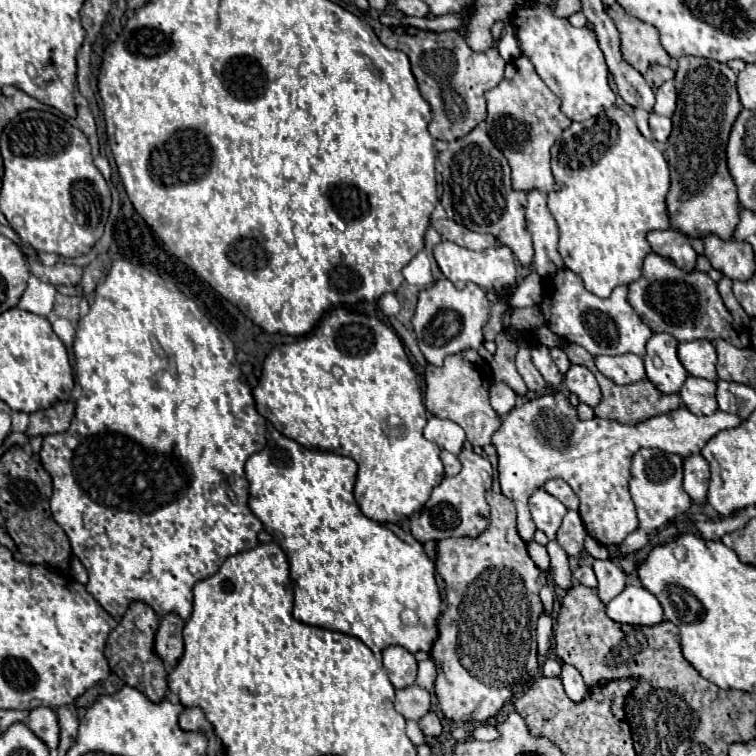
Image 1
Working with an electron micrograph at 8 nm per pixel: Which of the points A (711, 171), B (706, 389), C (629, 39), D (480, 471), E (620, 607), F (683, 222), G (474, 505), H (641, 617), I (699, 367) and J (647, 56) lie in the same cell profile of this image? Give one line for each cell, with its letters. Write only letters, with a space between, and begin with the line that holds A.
A F
B
C J
D G
E H
I

